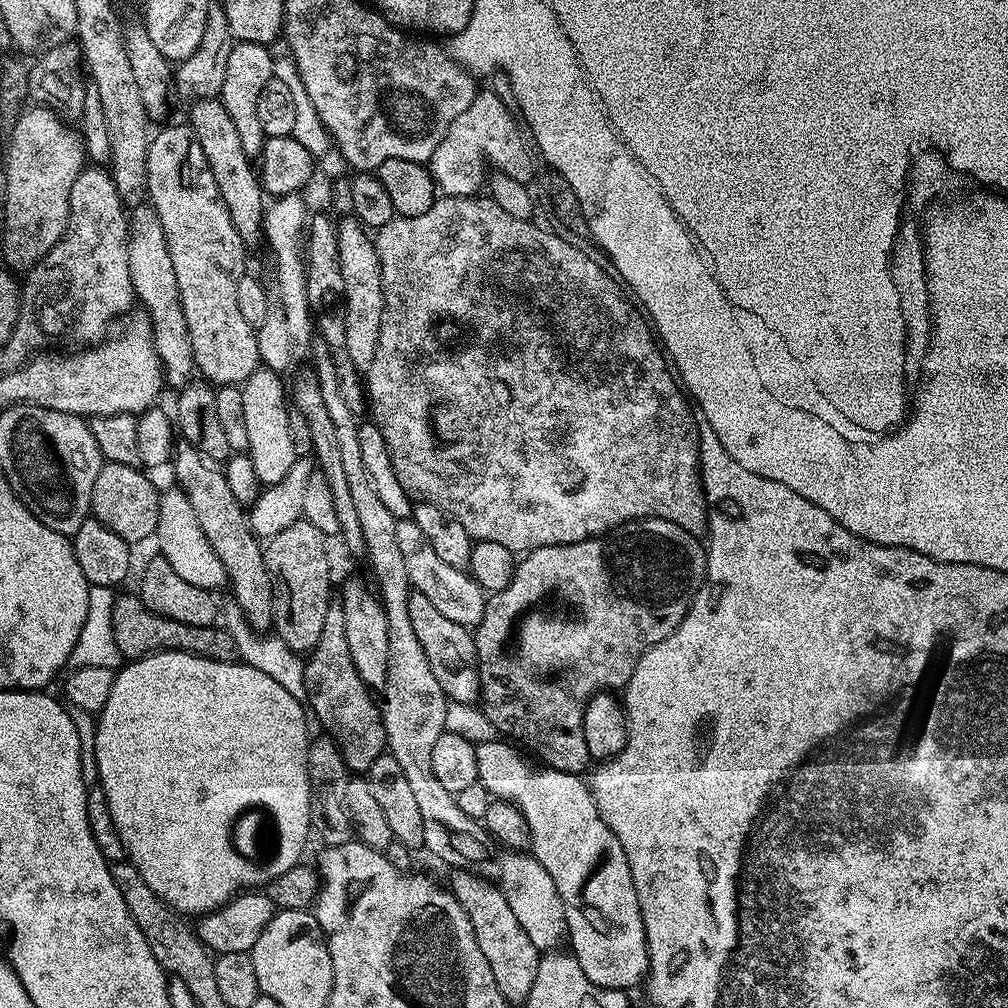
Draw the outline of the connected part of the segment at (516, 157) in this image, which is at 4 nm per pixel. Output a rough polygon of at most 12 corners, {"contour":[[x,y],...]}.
{"contour":[[477,91],[427,162],[446,196],[477,195],[489,169],[531,181],[529,141]]}

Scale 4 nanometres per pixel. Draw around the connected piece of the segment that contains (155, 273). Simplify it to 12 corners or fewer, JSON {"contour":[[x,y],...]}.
{"contour":[[151,203],[131,209],[130,282],[173,389],[193,377],[186,318]]}

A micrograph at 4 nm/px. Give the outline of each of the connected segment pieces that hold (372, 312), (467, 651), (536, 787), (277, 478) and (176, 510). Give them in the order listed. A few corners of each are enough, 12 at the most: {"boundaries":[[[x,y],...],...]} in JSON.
{"boundaries":[[[355,217],[337,228],[343,330],[357,371],[374,360],[384,309],[373,239]],[[418,591],[408,606],[430,670],[454,704],[476,704],[473,633]],[[477,744],[478,783],[530,826],[596,986],[648,971],[622,842],[577,773]],[[281,373],[245,380],[247,456],[261,485],[298,459]],[[179,486],[161,491],[154,543],[186,582],[228,575]]]}

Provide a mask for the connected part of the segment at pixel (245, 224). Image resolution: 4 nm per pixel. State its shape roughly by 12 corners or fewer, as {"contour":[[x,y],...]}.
{"contour":[[219,99],[197,100],[190,127],[230,222],[259,245],[266,193]]}

